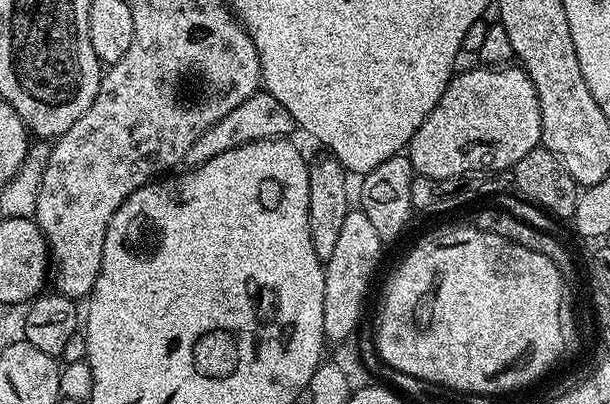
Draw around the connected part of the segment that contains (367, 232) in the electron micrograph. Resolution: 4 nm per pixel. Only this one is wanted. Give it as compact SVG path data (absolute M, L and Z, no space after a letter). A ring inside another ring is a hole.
M350 209L334 245L333 256L325 260L322 321L325 338L332 343L345 342L361 324L360 313L368 285L380 261L384 244L364 211Z

